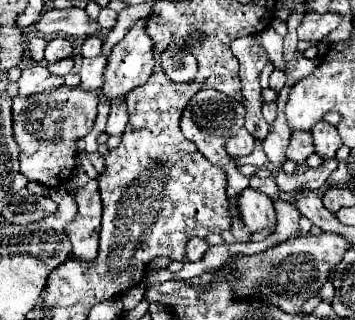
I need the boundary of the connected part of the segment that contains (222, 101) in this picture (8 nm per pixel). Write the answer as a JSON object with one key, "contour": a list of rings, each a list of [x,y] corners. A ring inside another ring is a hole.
{"contour":[[[200,90],[196,96],[190,98],[188,106],[182,112],[182,122],[180,128],[184,132],[184,136],[196,144],[196,148],[206,156],[208,162],[212,162],[214,166],[220,166],[226,176],[228,176],[228,186],[226,186],[226,194],[228,194],[228,202],[230,202],[230,218],[232,218],[232,228],[230,232],[234,234],[236,240],[240,242],[248,242],[250,240],[250,232],[244,226],[240,212],[238,212],[238,196],[244,188],[248,188],[248,178],[242,176],[240,168],[234,164],[234,158],[228,156],[226,152],[226,140],[230,136],[234,136],[244,124],[244,106],[236,100],[232,100],[230,96],[220,94],[218,90]]]}

